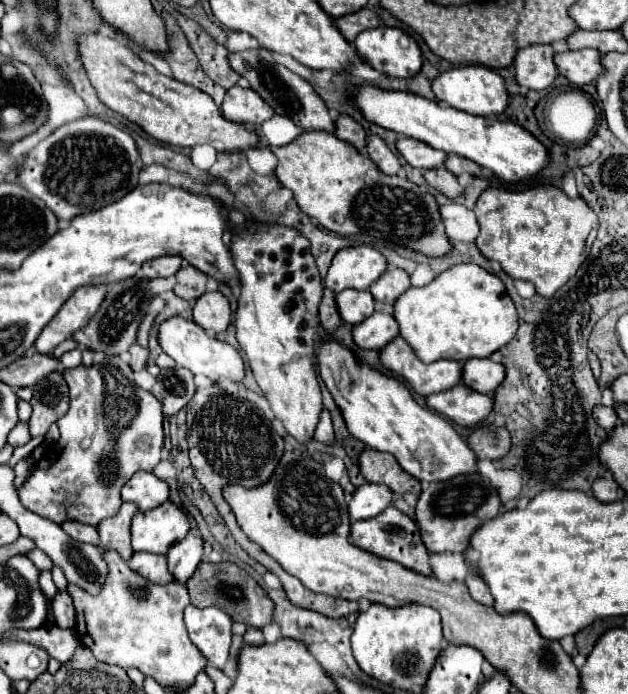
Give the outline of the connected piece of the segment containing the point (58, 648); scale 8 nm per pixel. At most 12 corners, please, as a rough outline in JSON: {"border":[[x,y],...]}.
{"border":[[56,625],[16,631],[66,663],[80,645],[74,629]]}

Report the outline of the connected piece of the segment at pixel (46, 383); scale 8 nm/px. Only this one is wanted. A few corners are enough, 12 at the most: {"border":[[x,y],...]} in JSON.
{"border":[[62,369],[32,387],[32,437],[68,411],[68,385]]}

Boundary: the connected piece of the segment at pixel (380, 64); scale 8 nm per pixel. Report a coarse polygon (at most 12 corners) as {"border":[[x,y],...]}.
{"border":[[396,27],[362,31],[354,47],[372,69],[414,77],[422,53]]}

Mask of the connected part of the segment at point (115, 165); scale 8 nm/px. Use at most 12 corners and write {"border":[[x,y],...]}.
{"border":[[84,117],[24,157],[18,177],[60,221],[138,185],[128,133]]}

